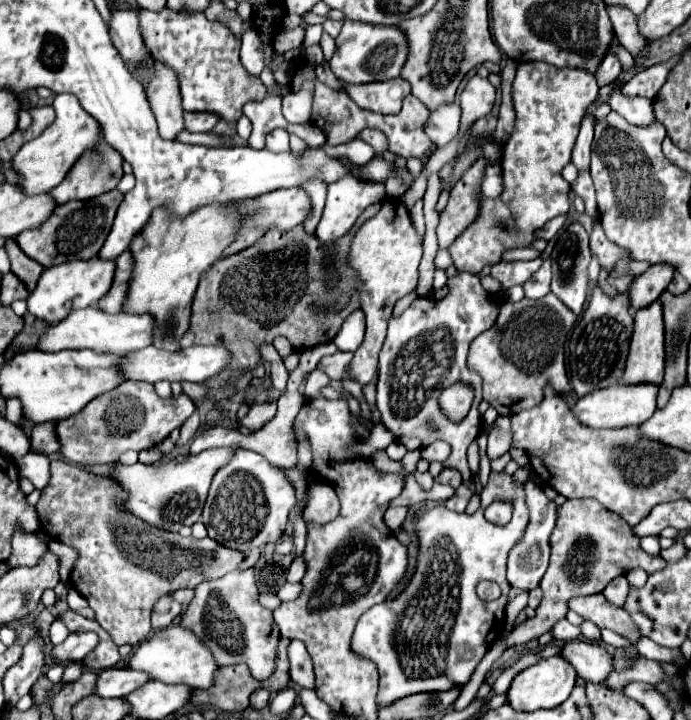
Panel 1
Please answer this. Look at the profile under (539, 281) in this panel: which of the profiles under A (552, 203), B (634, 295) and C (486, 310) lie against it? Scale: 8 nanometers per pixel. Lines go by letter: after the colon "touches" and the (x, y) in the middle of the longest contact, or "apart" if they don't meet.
A: apart
B: apart
C: apart

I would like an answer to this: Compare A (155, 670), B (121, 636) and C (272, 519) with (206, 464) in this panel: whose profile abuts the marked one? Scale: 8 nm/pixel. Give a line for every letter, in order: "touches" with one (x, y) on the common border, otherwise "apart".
A: apart
B: touches (133, 513)
C: touches (213, 479)

